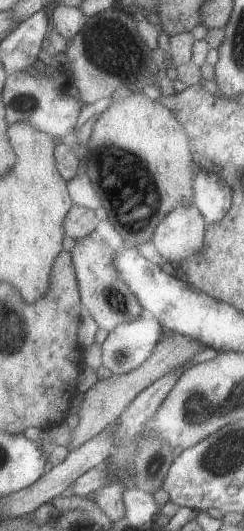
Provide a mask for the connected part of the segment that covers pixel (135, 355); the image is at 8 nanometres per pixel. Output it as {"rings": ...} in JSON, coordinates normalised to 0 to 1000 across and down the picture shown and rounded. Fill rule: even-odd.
{"rings":[[[611,586],[541,606],[500,608],[443,625],[443,637],[418,646],[418,687],[463,706],[561,695],[623,672],[672,621]]]}

